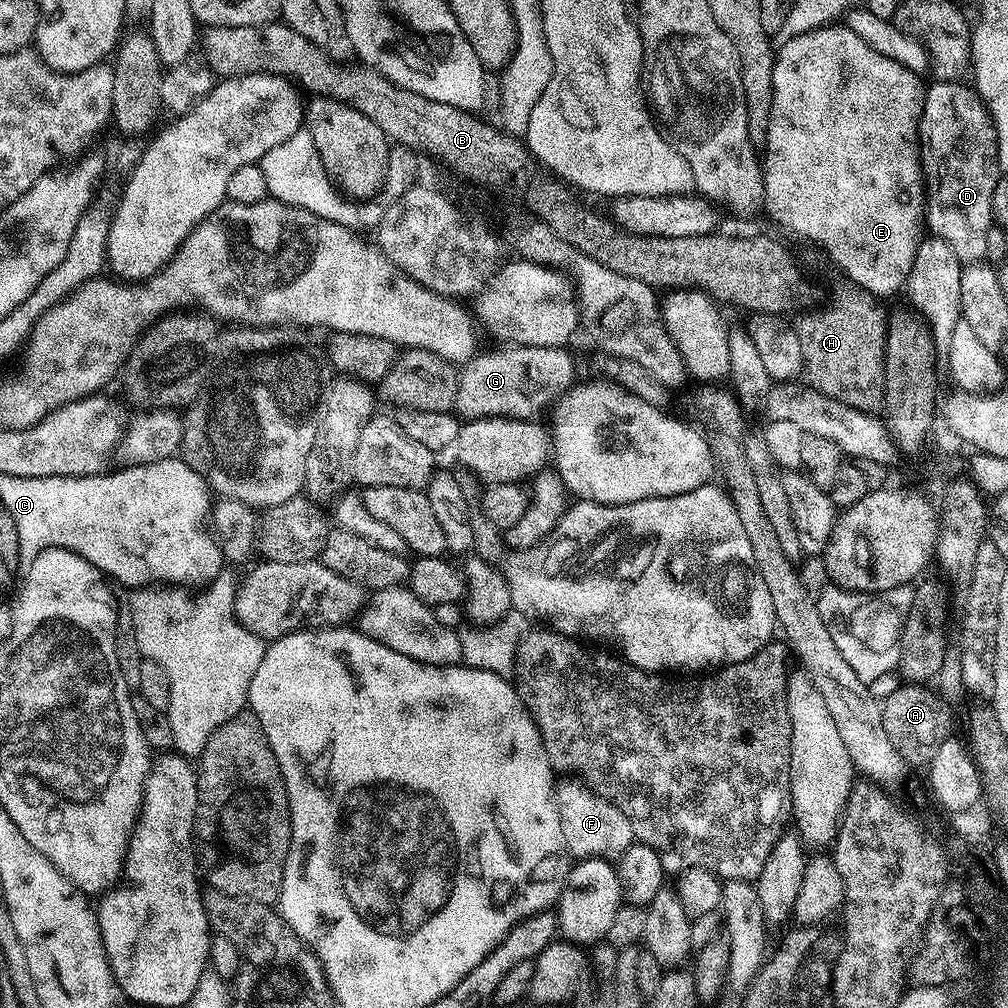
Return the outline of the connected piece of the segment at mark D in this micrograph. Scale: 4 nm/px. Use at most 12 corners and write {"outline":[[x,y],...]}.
{"outline":[[927,85],[926,228],[980,262],[1002,175],[975,87]]}

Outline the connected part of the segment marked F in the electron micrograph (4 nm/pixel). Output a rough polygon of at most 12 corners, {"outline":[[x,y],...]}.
{"outline":[[580,782],[555,789],[569,857],[615,861],[634,842],[618,806]]}

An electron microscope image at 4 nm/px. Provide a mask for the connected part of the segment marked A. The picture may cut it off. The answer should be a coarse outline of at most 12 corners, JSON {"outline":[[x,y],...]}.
{"outline":[[907,682],[883,697],[882,726],[909,766],[932,763],[950,710]]}

